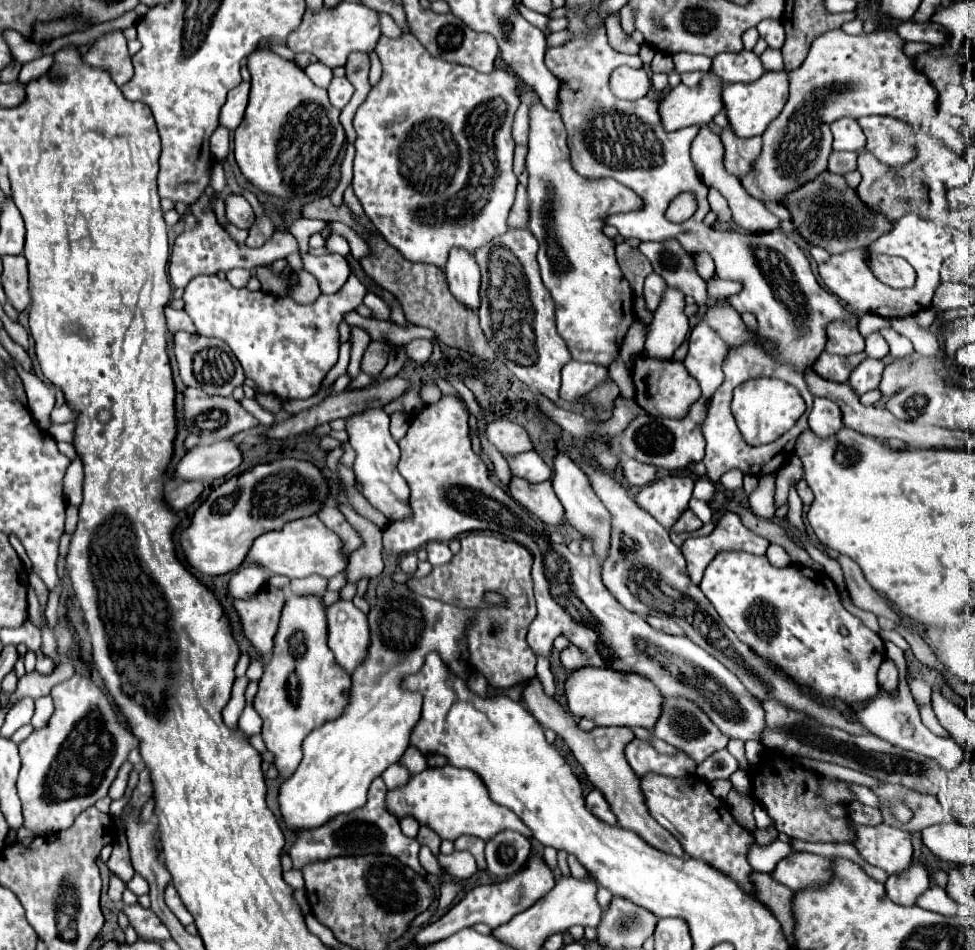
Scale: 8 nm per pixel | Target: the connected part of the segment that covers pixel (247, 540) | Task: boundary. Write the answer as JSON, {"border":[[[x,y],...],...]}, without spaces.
{"border":[[[281,459],[245,471],[211,491],[207,501],[203,501],[195,511],[191,525],[181,531],[179,541],[187,563],[195,571],[211,577],[235,571],[243,563],[255,537],[271,529],[281,529],[287,521],[313,515],[325,501],[327,493],[325,477],[309,461]]]}

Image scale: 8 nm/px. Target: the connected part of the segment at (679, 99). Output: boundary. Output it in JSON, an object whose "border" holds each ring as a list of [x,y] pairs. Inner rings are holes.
{"border":[[[705,73],[697,87],[679,83],[659,101],[659,117],[667,131],[677,131],[689,125],[707,125],[721,109],[721,79]]]}

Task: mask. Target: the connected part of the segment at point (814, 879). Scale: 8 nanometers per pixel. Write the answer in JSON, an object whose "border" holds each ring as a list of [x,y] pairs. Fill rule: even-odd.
{"border":[[[793,851],[775,865],[771,877],[781,885],[789,887],[791,891],[799,891],[827,883],[831,879],[831,871],[829,861],[825,857]]]}

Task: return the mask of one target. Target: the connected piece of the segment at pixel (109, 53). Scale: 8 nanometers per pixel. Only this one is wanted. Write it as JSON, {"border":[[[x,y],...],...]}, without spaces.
{"border":[[[109,31],[101,35],[93,47],[83,55],[85,63],[93,67],[105,67],[109,69],[113,81],[121,87],[133,77],[133,63],[131,55],[127,53],[127,41],[123,37],[123,31]]]}

